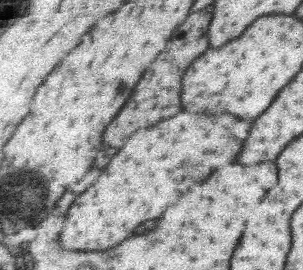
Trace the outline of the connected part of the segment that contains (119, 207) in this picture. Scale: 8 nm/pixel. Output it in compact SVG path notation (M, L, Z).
M183 111L173 119L137 131L131 145L121 149L101 179L77 199L77 207L69 213L65 235L60 239L62 246L83 251L117 247L133 237L139 225L159 219L167 207L179 203L183 193L195 183L203 183L219 167L237 163L253 127L255 121L235 115L195 115Z

